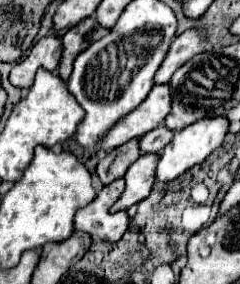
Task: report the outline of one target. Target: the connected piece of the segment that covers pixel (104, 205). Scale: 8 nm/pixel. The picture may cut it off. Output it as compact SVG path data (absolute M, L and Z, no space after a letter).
M123 177L105 185L97 193L93 203L89 203L81 211L77 211L75 229L89 233L93 239L119 241L123 237L123 233L129 229L131 217L127 211L111 213L111 207L121 197L123 189L125 189Z

